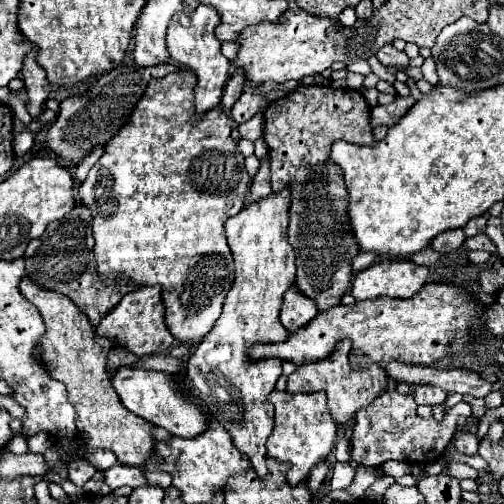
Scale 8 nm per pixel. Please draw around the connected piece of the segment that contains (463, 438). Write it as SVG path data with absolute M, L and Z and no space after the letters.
M463 432L463 434L459 434L457 440L455 440L455 448L457 448L459 454L465 454L465 456L477 454L477 450L479 450L477 432Z

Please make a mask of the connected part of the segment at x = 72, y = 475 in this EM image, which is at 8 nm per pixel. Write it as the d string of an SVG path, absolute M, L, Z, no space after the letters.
M85 458L73 460L73 462L69 462L67 466L69 466L69 468L67 468L67 478L69 478L75 486L79 486L79 488L83 488L85 482L89 482L89 480L93 478L93 474L95 474L95 468L93 468Z

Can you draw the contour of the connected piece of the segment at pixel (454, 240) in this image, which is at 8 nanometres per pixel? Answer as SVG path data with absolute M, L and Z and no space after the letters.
M451 230L447 234L439 234L439 238L435 238L435 242L431 242L431 248L439 254L449 254L453 250L457 250L465 240L463 230Z

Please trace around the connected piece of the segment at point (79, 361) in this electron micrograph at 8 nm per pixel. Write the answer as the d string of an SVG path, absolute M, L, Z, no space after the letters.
M27 278L21 280L19 288L21 294L35 304L43 316L47 332L39 350L43 350L43 360L51 378L61 380L67 386L69 402L77 410L77 430L85 446L111 450L117 456L117 462L123 466L141 468L147 460L161 460L155 452L157 440L153 438L153 424L129 412L111 386L113 374L107 372L107 354L113 346L111 340L99 338L95 334L95 326L89 324L87 316L83 316L69 298L51 294Z

